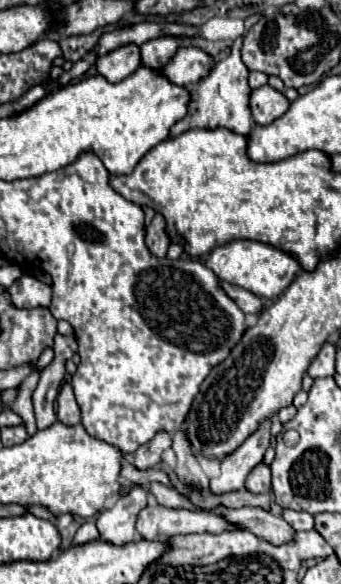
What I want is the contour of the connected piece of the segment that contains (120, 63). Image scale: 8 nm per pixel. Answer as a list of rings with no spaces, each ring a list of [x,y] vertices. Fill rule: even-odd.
[[[137,44],[121,46],[105,56],[99,56],[95,66],[97,72],[109,82],[121,82],[141,66],[141,50]]]

